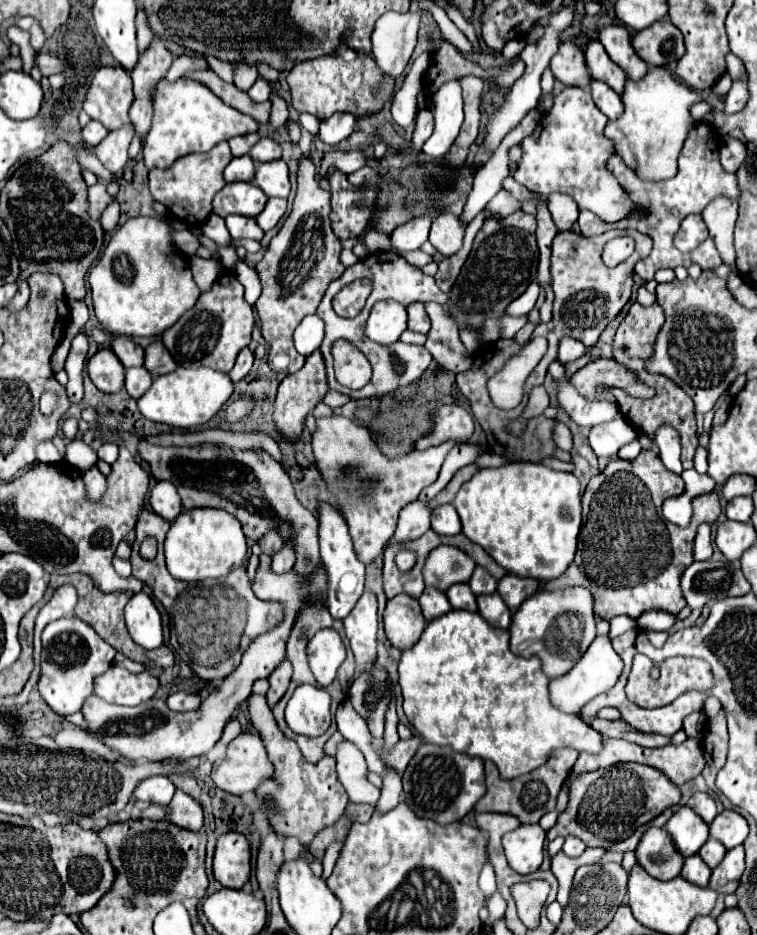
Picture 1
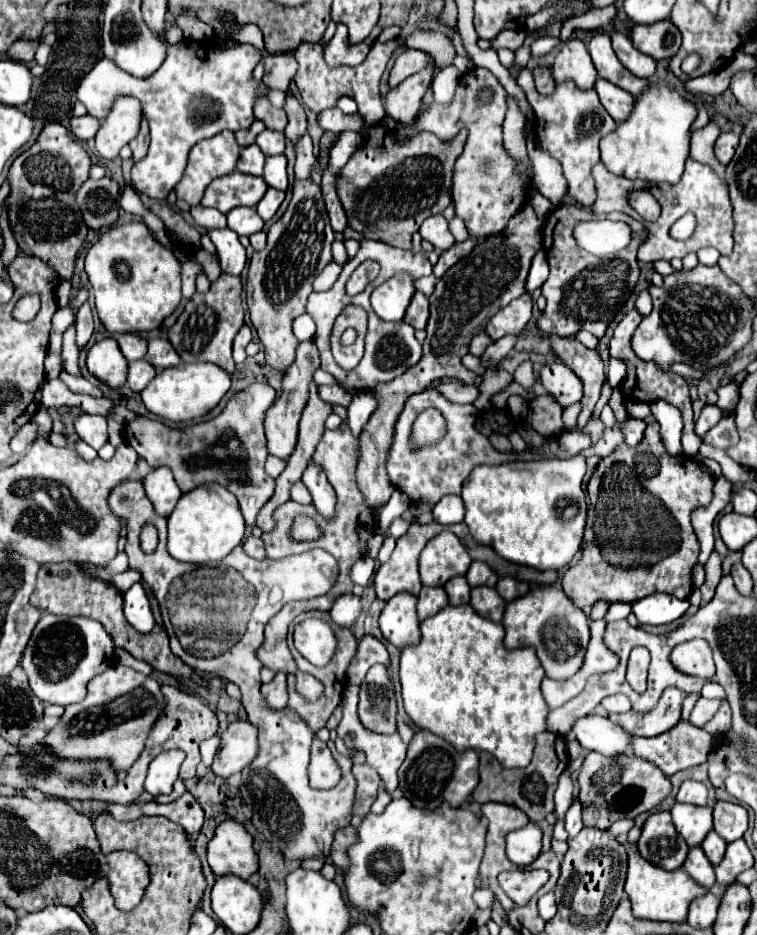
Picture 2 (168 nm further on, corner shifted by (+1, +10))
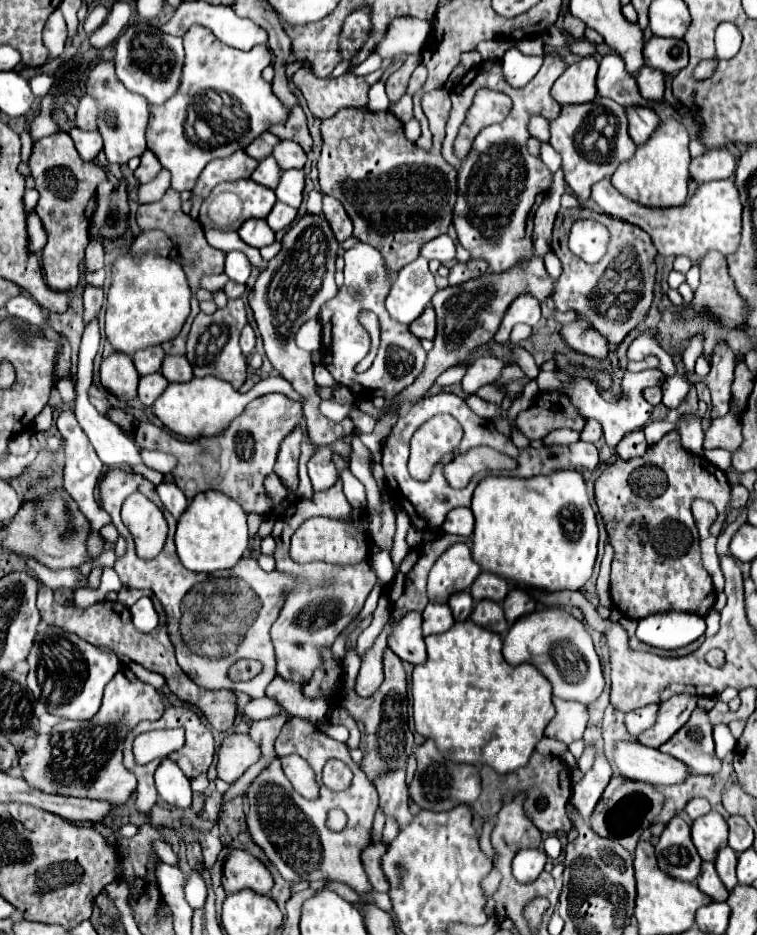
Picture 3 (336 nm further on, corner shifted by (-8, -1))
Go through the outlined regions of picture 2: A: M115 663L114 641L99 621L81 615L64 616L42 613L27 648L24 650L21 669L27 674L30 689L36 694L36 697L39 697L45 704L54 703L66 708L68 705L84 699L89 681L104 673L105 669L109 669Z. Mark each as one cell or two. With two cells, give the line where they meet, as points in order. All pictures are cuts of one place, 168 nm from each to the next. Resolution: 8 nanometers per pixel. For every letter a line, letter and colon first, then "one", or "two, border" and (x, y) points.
A: one

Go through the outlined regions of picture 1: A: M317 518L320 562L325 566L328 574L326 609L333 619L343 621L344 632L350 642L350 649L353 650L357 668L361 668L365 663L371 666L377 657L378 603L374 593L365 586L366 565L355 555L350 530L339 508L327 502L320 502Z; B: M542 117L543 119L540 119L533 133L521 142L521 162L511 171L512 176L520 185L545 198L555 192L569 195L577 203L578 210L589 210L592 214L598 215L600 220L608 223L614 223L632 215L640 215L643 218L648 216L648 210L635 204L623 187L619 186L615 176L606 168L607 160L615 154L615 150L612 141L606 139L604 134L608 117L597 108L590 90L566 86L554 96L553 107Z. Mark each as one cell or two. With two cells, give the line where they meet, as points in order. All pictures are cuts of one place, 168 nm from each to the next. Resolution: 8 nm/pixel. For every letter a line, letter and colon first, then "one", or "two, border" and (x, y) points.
A: two, border (365, 587), (350, 613), (341, 619)
B: one

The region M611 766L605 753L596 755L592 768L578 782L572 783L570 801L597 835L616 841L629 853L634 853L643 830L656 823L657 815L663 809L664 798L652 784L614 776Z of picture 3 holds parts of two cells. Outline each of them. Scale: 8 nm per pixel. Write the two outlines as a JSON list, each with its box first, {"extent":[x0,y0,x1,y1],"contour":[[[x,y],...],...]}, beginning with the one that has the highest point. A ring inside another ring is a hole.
[{"extent":[570,753,614,821],"contour":[[[605,753],[598,754],[594,758],[592,768],[584,773],[578,782],[572,783],[570,801],[573,807],[578,808],[578,813],[585,821],[589,820],[589,815],[592,815],[595,805],[614,776],[611,766]]]},{"extent":[588,775,663,853],"contour":[[[615,775],[603,791],[592,815],[589,815],[588,823],[597,835],[616,841],[629,853],[634,853],[640,842],[641,833],[656,823],[657,815],[663,809],[663,803],[663,795],[656,791],[654,785]]]}]

